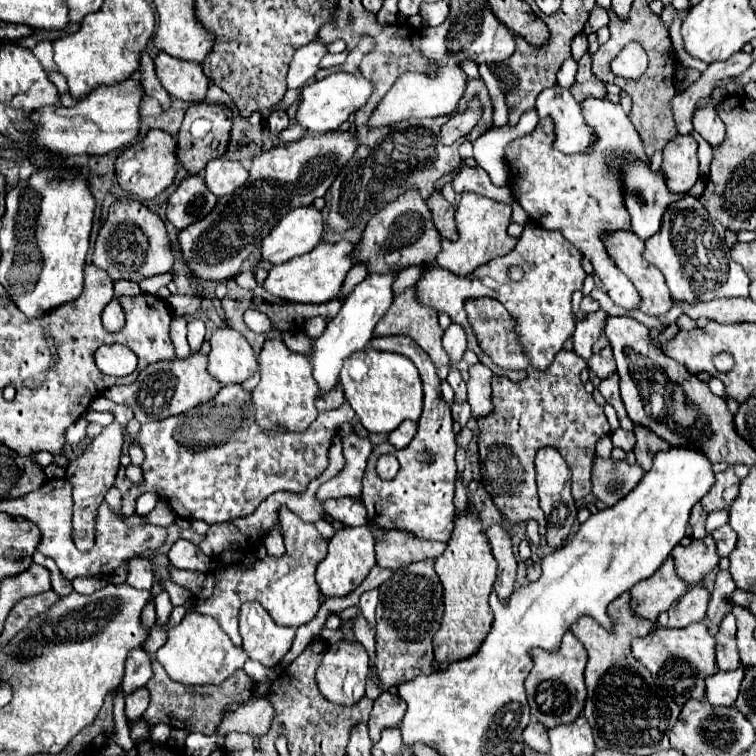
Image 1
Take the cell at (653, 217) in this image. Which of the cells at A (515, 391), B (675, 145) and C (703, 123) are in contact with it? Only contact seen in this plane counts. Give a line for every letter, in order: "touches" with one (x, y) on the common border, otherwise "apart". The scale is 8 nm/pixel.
A: apart
B: touches (665, 182)
C: apart

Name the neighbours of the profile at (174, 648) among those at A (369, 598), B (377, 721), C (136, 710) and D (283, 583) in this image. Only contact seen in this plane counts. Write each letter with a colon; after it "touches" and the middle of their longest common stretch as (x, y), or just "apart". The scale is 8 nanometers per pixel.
A: apart
B: apart
C: apart
D: touches (220, 627)

